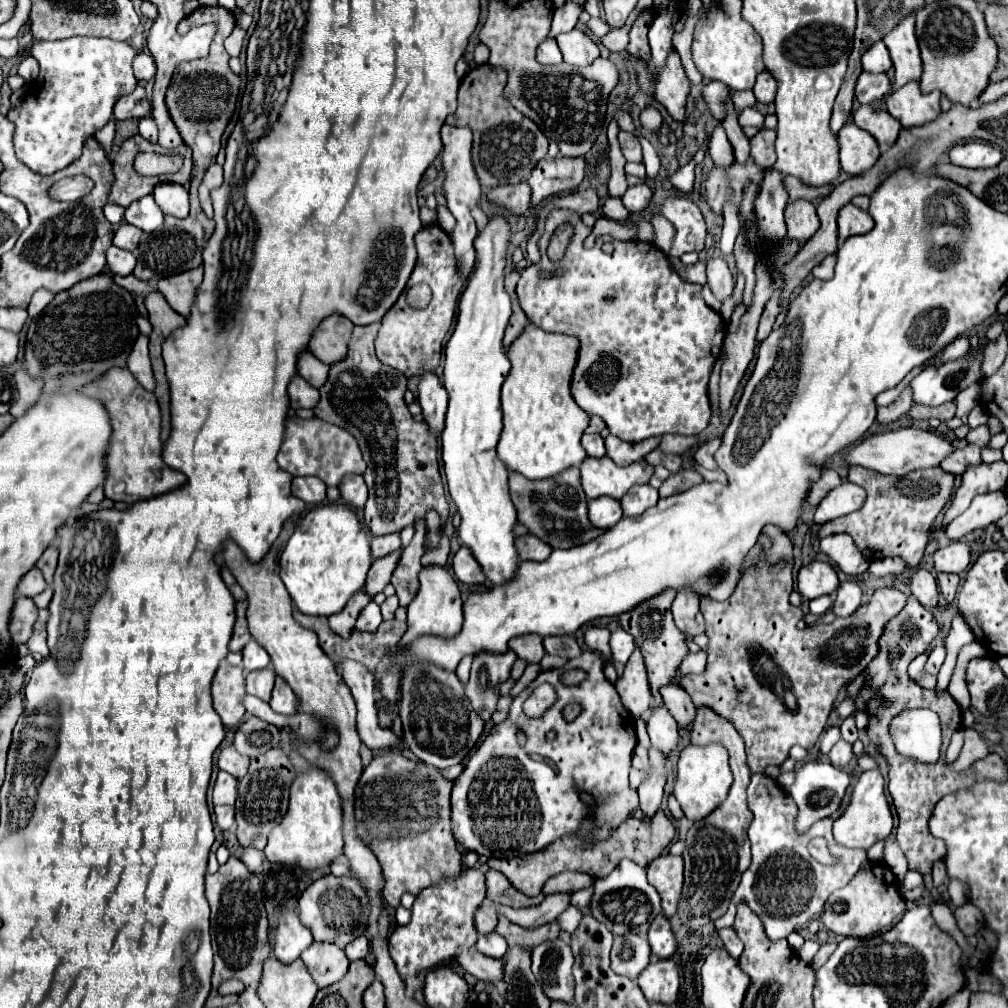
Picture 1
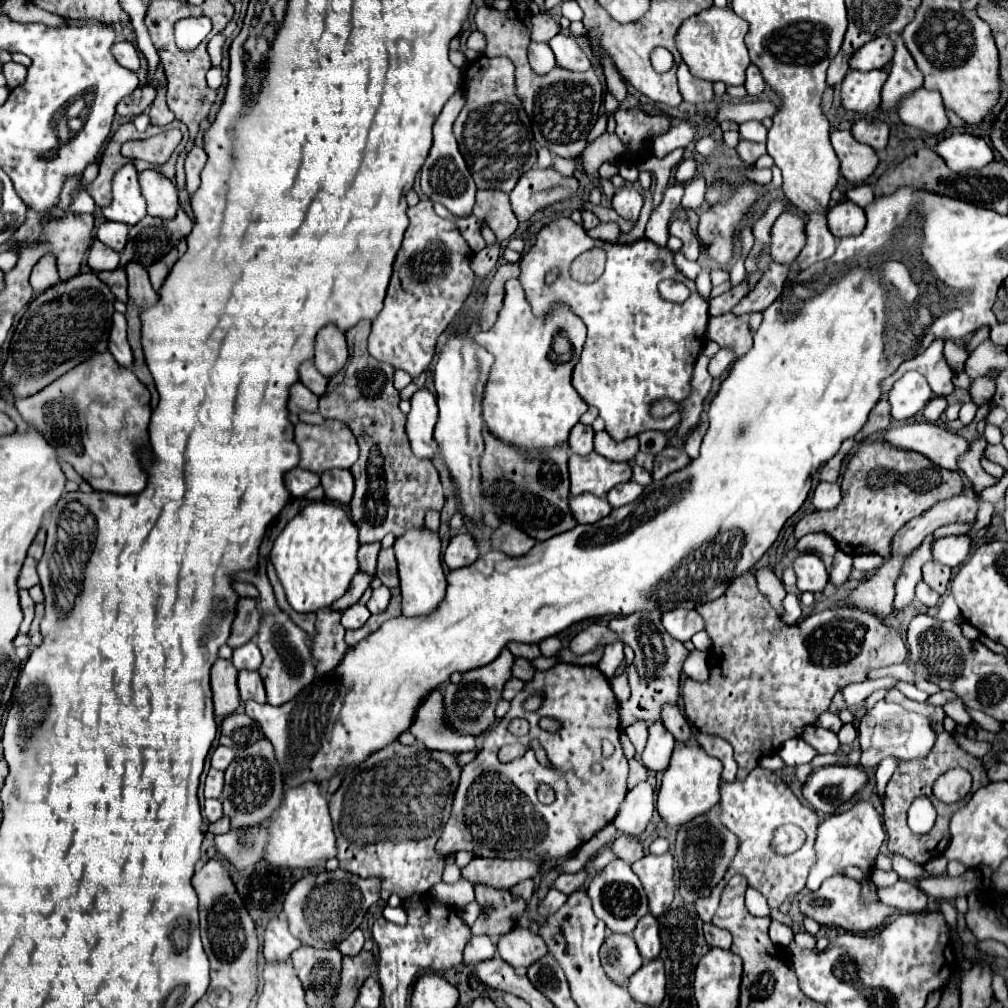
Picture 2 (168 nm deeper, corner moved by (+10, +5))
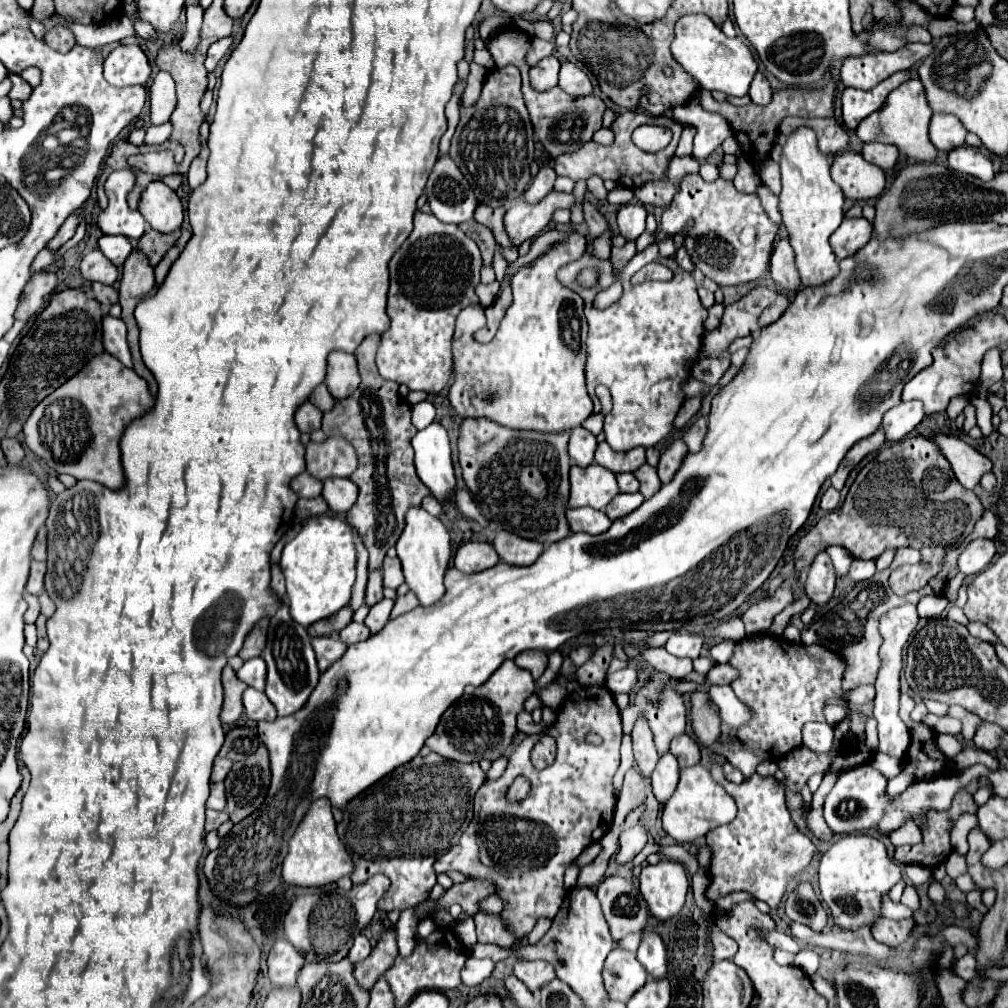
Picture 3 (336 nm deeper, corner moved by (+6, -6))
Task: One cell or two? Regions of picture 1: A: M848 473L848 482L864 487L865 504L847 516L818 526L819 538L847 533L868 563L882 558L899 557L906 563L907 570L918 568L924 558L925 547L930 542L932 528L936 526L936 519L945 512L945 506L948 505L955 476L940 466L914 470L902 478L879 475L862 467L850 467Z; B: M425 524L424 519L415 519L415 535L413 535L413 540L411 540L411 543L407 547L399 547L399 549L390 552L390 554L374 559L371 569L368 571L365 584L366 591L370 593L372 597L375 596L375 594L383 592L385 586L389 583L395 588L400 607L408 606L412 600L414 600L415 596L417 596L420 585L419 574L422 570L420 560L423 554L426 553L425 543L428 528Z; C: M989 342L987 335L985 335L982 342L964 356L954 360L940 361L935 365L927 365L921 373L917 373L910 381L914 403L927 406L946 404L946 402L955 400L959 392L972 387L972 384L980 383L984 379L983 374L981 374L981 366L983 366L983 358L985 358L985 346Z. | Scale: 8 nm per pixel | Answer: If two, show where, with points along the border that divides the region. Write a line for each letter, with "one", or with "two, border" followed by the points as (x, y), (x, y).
A: one
B: two, border (404, 548), (392, 571), (390, 582)
C: one

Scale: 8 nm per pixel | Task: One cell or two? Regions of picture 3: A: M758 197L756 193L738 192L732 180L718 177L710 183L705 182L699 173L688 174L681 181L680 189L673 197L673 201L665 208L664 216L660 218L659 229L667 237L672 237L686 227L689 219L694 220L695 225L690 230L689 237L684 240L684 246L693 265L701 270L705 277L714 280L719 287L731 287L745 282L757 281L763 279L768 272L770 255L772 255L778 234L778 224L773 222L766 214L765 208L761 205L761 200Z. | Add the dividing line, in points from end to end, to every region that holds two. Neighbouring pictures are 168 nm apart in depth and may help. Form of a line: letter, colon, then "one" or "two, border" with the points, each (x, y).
A: one

